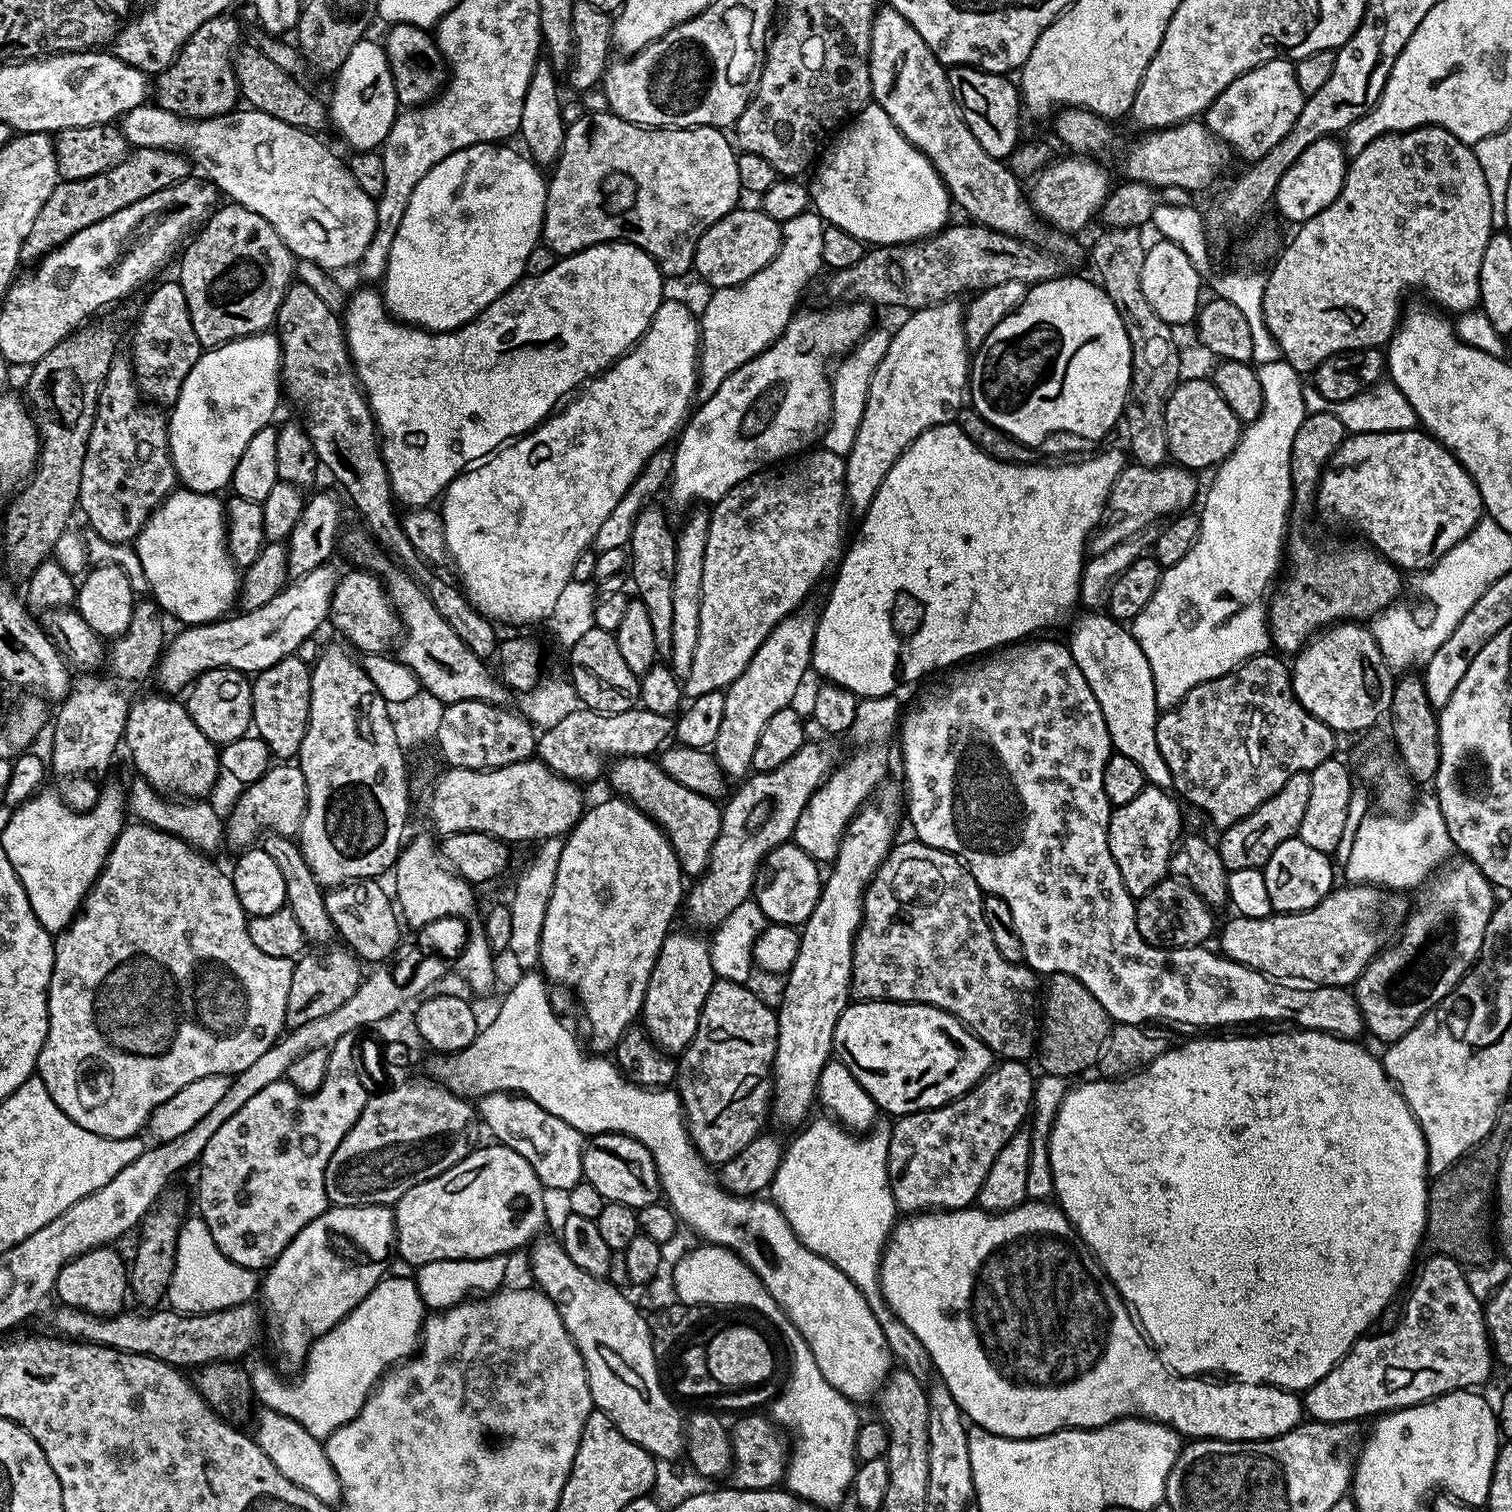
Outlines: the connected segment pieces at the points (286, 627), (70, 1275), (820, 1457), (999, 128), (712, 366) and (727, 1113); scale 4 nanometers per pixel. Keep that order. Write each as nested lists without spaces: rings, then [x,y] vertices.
[[[327,563],[321,566],[321,568],[310,570],[310,574],[295,577],[295,579],[293,579],[291,582],[284,585],[284,588],[279,594],[277,594],[277,596],[270,598],[270,602],[266,602],[266,606],[258,606],[258,610],[250,610],[249,612],[241,611],[239,613],[240,616],[236,616],[237,614],[232,614],[225,619],[215,620],[212,624],[193,624],[191,626],[181,627],[179,629],[181,632],[178,633],[173,640],[171,637],[171,639],[167,641],[166,647],[160,657],[160,662],[158,665],[158,677],[160,676],[161,686],[165,688],[161,689],[163,689],[165,693],[176,694],[176,691],[178,691],[179,688],[187,689],[197,676],[201,676],[201,674],[210,671],[212,668],[233,668],[234,670],[238,670],[239,672],[243,672],[245,674],[255,674],[257,672],[261,672],[262,670],[266,670],[270,666],[274,666],[274,662],[278,662],[282,658],[299,653],[301,651],[299,648],[302,647],[303,644],[306,643],[307,640],[319,630],[320,623],[325,623],[325,621],[328,620],[328,609],[332,607],[332,595],[336,589],[336,582],[338,579],[338,572],[335,572],[332,567],[333,565],[331,563]]]
[[[112,1246],[95,1248],[66,1262],[56,1279],[55,1299],[60,1299],[63,1307],[82,1310],[87,1316],[117,1316],[125,1311],[124,1299],[127,1301],[130,1296],[129,1265],[114,1249]]]
[[[705,1243],[700,1247],[704,1248],[696,1248],[685,1260],[678,1261],[672,1272],[675,1299],[682,1304],[701,1306],[741,1304],[744,1308],[761,1312],[784,1335],[785,1342],[792,1347],[792,1377],[789,1378],[784,1393],[773,1402],[770,1416],[781,1429],[790,1433],[787,1491],[817,1504],[821,1510],[842,1503],[852,1487],[852,1479],[858,1467],[856,1439],[862,1417],[856,1413],[857,1405],[834,1390],[834,1386],[830,1386],[826,1378],[822,1378],[822,1370],[818,1370],[818,1362],[814,1362],[810,1346],[802,1338],[802,1334],[798,1334],[790,1318],[774,1302],[772,1295],[764,1289],[751,1266],[736,1253],[718,1244]]]
[[[952,66],[948,68],[948,81],[960,104],[964,120],[981,143],[982,150],[990,156],[1008,158],[1016,151],[1020,136],[1020,112],[1022,96],[1017,85],[1007,75],[984,72],[980,68]]]
[[[814,210],[795,215],[781,223],[781,237],[778,254],[762,270],[751,275],[744,283],[733,287],[715,289],[705,308],[700,314],[700,363],[697,367],[696,400],[704,403],[714,396],[714,390],[722,386],[738,367],[745,365],[774,343],[784,332],[786,326],[795,315],[795,306],[802,289],[823,269],[822,260],[822,230],[826,222]]]
[[[718,980],[710,986],[702,1014],[698,1018],[698,1030],[678,1060],[675,1087],[680,1104],[684,1107],[684,1123],[688,1137],[698,1154],[710,1166],[730,1162],[734,1154],[746,1150],[750,1142],[765,1131],[772,1107],[772,1063],[778,1046],[778,1022],[773,1005],[763,1004],[748,984]]]

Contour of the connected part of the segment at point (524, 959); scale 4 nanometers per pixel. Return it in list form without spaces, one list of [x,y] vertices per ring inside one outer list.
[[[552,836],[539,845],[540,850],[516,880],[516,889],[508,904],[510,910],[511,937],[508,952],[516,959],[520,970],[532,970],[540,962],[542,922],[546,922],[546,902],[550,902],[550,890],[554,890],[554,878],[558,874],[558,858],[562,858],[564,836]]]

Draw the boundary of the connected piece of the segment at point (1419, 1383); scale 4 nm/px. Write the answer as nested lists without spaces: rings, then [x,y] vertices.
[[[1432,1254],[1432,1257],[1424,1264],[1424,1269],[1420,1272],[1420,1277],[1416,1280],[1416,1285],[1412,1288],[1412,1293],[1408,1296],[1408,1305],[1402,1308],[1402,1319],[1397,1323],[1393,1332],[1385,1332],[1383,1334],[1365,1334],[1360,1339],[1355,1340],[1352,1349],[1340,1359],[1337,1364],[1330,1370],[1330,1374],[1326,1374],[1326,1378],[1322,1378],[1318,1382],[1314,1382],[1314,1386],[1310,1386],[1303,1393],[1302,1408],[1305,1413],[1308,1412],[1313,1421],[1322,1424],[1347,1424],[1349,1422],[1363,1421],[1363,1416],[1379,1417],[1386,1412],[1397,1412],[1399,1408],[1409,1408],[1415,1404],[1424,1404],[1427,1400],[1432,1400],[1436,1396],[1441,1396],[1447,1392],[1459,1392],[1461,1390],[1472,1390],[1476,1384],[1484,1384],[1492,1376],[1492,1364],[1494,1365],[1494,1353],[1488,1338],[1488,1323],[1484,1321],[1485,1305],[1478,1299],[1474,1298],[1473,1292],[1470,1291],[1468,1278],[1465,1269],[1457,1262],[1451,1260],[1449,1256],[1441,1256]]]

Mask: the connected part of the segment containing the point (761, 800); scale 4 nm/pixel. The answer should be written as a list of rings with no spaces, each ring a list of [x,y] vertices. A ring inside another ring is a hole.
[[[820,739],[824,740],[805,741],[802,749],[776,770],[749,775],[727,804],[725,801],[721,809],[722,830],[714,842],[707,870],[685,895],[684,911],[693,927],[715,929],[735,907],[751,899],[761,861],[770,850],[793,837],[806,802],[843,757],[839,744],[832,741],[835,739]]]

